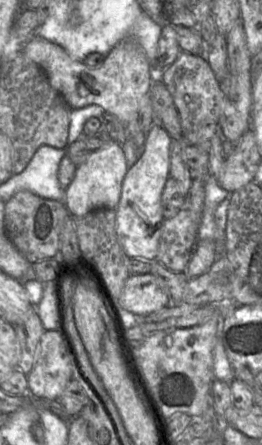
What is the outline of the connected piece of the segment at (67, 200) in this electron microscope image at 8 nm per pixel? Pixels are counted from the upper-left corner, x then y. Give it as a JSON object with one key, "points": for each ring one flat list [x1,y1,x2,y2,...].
{"points":[[113,139,104,141,98,150,89,154,83,164,77,166,73,181,65,189,64,203,69,213,73,217,82,217,99,208,115,210,127,170,127,161,121,145]]}

